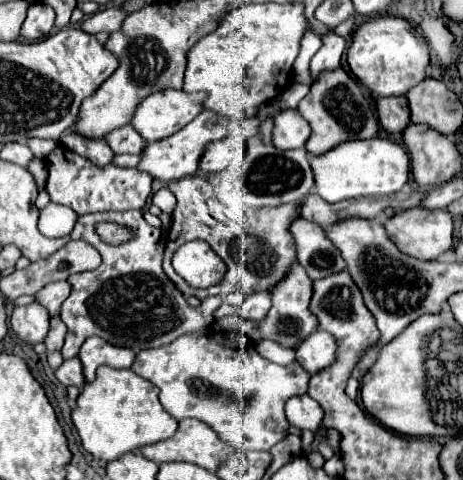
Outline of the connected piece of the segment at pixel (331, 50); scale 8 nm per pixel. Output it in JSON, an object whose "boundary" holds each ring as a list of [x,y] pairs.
{"boundary":[[[329,31],[323,37],[323,47],[311,59],[311,79],[317,81],[321,71],[333,71],[341,65],[341,55],[345,51],[345,39],[341,39],[335,31]]]}

